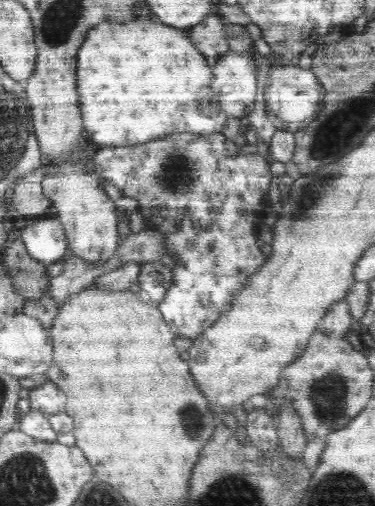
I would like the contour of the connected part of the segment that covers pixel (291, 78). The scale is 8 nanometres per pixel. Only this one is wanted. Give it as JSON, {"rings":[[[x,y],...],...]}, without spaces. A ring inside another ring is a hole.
{"rings":[[[297,64],[272,65],[268,70],[266,83],[261,86],[261,92],[271,118],[282,119],[287,122],[287,127],[294,128],[307,123],[317,115],[321,107],[324,87],[311,69],[300,68]]]}

